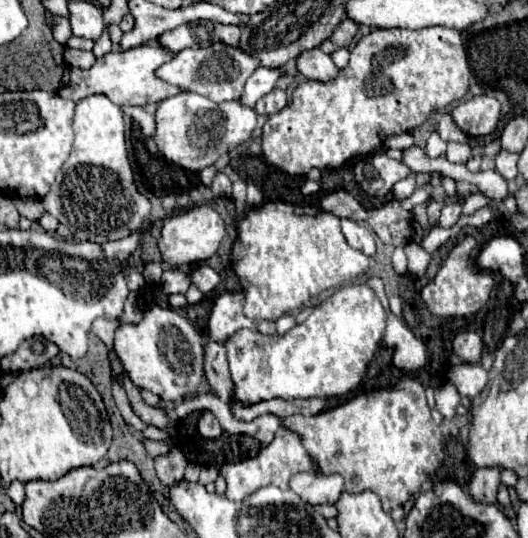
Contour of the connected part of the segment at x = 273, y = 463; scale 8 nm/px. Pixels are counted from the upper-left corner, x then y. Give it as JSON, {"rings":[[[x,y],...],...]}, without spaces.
{"rings":[[[280,427],[276,431],[274,441],[264,447],[256,457],[250,457],[246,461],[238,461],[238,463],[228,463],[220,469],[220,475],[226,479],[228,489],[226,489],[226,497],[232,501],[242,501],[244,497],[248,497],[250,493],[258,491],[260,487],[266,485],[276,485],[280,489],[288,489],[288,479],[300,471],[310,471],[314,469],[314,463],[310,459],[310,455],[304,451],[300,437],[284,427]]]}

